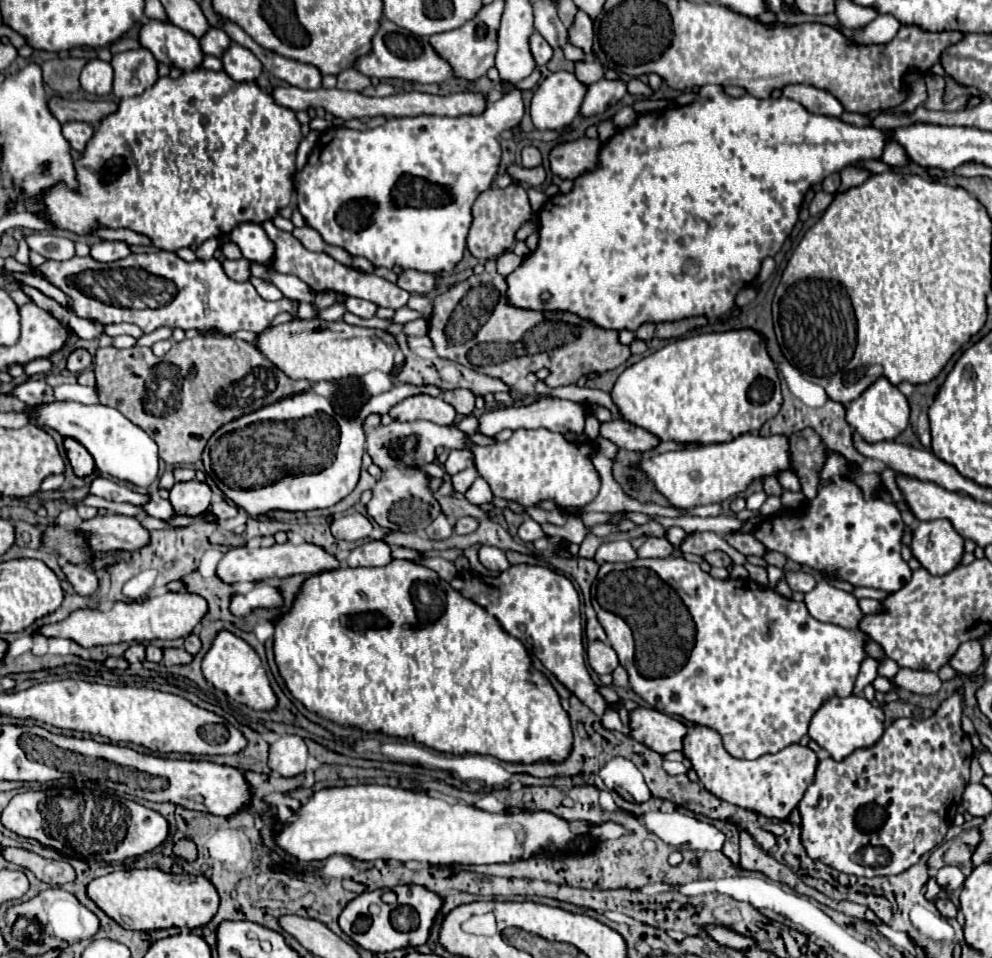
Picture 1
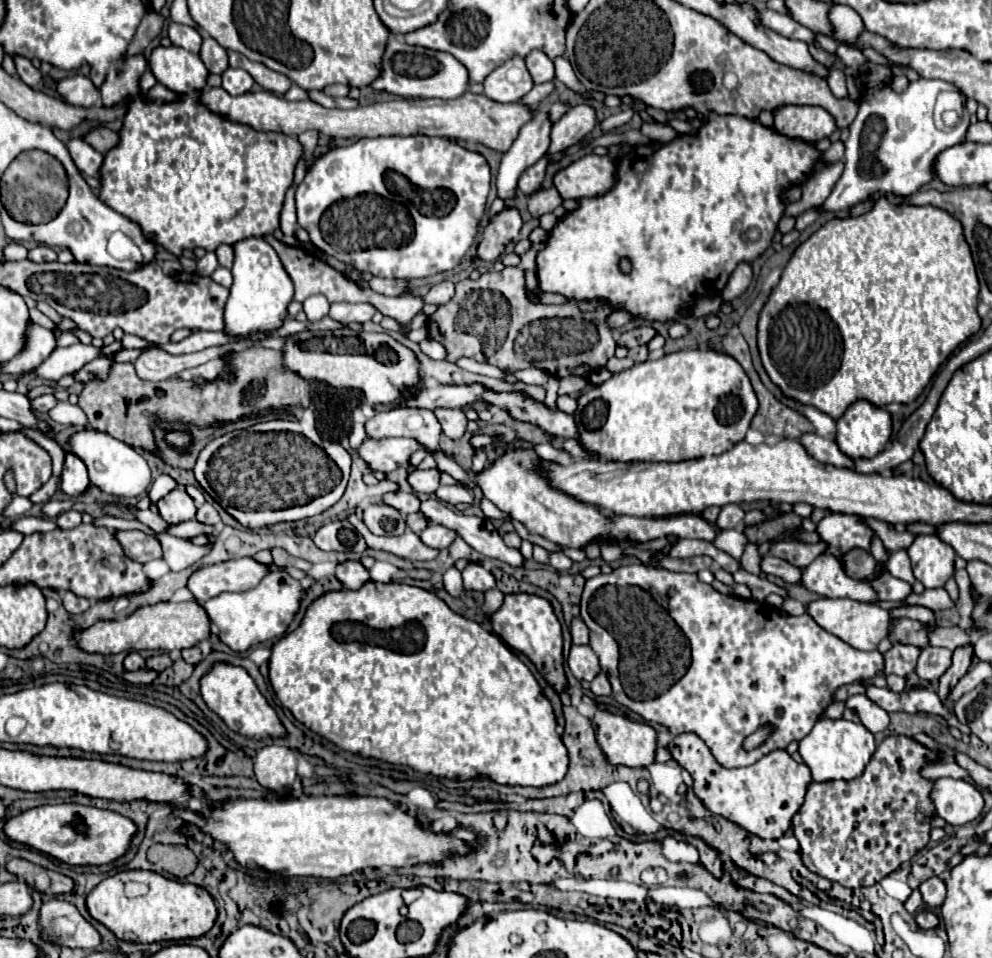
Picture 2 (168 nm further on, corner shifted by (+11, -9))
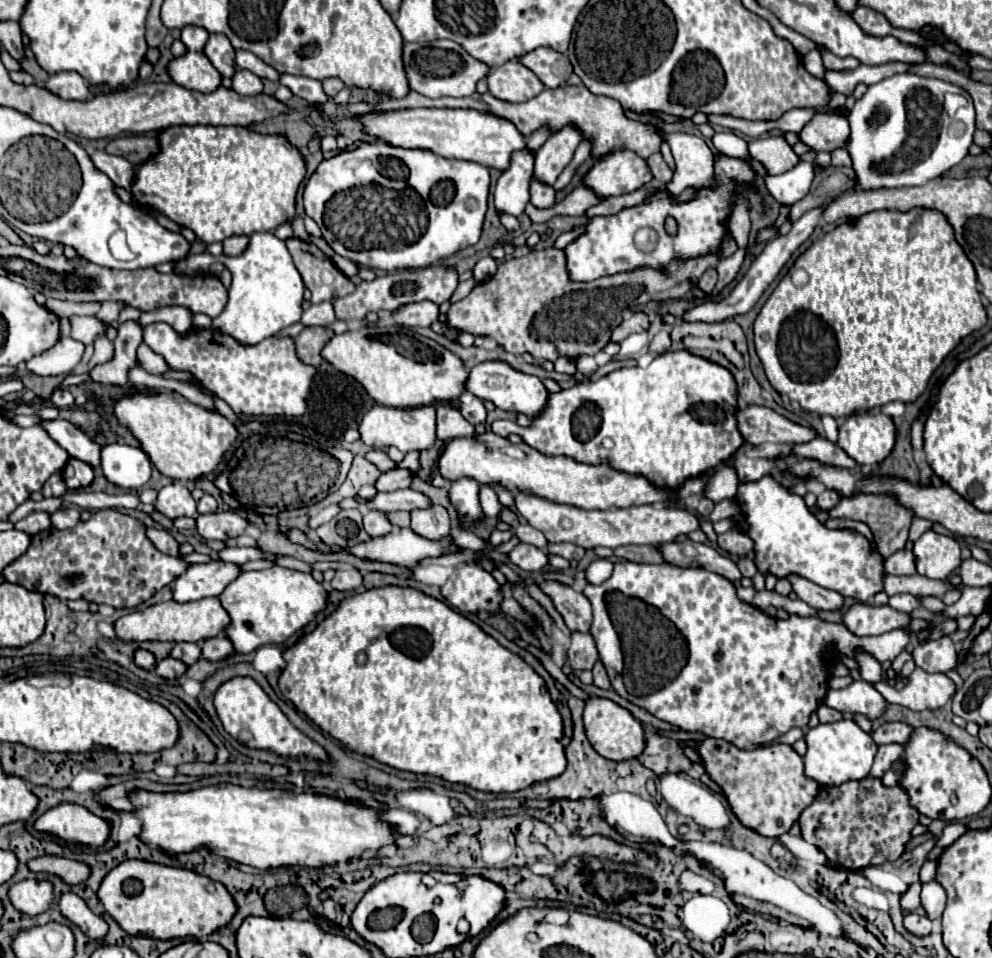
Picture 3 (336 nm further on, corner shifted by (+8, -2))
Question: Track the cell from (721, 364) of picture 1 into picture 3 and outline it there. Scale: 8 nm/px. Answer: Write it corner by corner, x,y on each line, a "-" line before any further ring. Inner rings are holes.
685,349
683,351
667,351
659,357
655,357
655,361
649,365
649,367
629,367
629,369
617,369
617,371
611,371
609,375
601,377
599,381
583,381
583,383
577,383
569,389
561,389
557,393
549,393
547,397
547,405
543,407
543,413
539,413
539,417
533,417
531,419
531,425
529,427
519,427
515,425
513,421
495,421
491,423
491,431
505,437
507,433
515,433
521,437
523,443
527,443
529,447
537,449
539,453
543,455
549,455
549,457
557,457
557,455
565,455
565,457
571,457
579,463
589,463
589,465
599,465
599,463
607,463
611,465
615,471
621,471
621,473
629,473
629,475
641,475
645,479
649,479
655,487
659,489
665,489
669,491
671,495
677,493
683,485
683,481
687,479
695,479
695,477
701,477
701,475
707,475
711,473
713,469
717,469
719,465
723,465
723,461
729,461
735,451
743,445
743,439
741,439
741,433
737,429
737,421
735,421
735,413
737,413
737,387
735,387
735,379
733,375
723,369
721,365
717,363
711,363
703,357
697,357
697,355
691,355
687,353
-
605,441
611,441
611,447
605,447

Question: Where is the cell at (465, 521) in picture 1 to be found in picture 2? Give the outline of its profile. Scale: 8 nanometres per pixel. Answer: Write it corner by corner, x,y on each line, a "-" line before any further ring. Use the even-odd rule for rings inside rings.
428,524
428,528
420,534
420,538
426,546
442,550
456,540
456,532
452,532
450,528
444,528
442,524

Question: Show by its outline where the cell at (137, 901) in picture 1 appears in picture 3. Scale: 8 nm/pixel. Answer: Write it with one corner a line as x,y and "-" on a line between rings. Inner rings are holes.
123,861
109,871
99,887
99,901
129,935
161,941
179,937
207,937
229,925
237,913
237,903
223,883
191,869
175,869
147,861
-
127,881
129,893
125,891

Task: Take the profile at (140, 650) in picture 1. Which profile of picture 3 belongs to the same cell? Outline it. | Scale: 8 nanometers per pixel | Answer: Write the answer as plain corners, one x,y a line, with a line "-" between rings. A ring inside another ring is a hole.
137,649
135,651
135,663
147,671
153,671
155,665
157,665
157,659
153,657
153,653
145,651
145,649

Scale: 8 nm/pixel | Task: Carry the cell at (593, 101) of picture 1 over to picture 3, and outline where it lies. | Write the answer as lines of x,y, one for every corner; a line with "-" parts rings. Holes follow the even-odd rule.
563,127
559,133
551,135
545,145
535,153
533,177
545,185
553,185
559,173
569,165
577,145
581,143
581,133
575,127

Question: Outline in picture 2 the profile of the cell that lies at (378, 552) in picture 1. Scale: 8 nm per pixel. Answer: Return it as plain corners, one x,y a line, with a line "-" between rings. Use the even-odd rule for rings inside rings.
346,560
342,564
338,564
336,568
336,578
342,582
344,588
348,590
358,590
364,582
370,580
370,572
366,566
362,566
356,560

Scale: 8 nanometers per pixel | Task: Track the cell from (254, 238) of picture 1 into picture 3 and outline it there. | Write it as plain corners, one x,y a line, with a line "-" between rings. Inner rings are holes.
269,231
253,233
247,251
237,257
223,257
223,265
231,271
233,283
229,289
229,303
225,311
213,319
213,329
229,333
245,345
255,345
301,321
303,281
293,265
285,241
277,239

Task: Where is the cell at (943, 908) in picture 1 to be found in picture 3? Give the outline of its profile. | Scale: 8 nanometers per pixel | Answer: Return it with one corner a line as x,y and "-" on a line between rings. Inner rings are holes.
907,913
905,919
903,919
903,925
905,925
905,929
909,933
913,933
917,937
923,937
923,935
929,935
931,933
931,921
925,915

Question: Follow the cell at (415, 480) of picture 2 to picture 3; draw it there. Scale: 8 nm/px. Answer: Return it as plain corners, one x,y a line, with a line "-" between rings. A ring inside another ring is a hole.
395,469
395,471
387,471
381,473
377,477
377,481
373,483
373,487
377,491
395,491
395,489
407,489
411,483
411,473
407,469

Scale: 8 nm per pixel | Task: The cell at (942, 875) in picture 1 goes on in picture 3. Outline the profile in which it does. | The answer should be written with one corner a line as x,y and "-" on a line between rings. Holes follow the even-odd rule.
929,881
921,891
921,907
929,919
939,919
945,909
945,889
937,881

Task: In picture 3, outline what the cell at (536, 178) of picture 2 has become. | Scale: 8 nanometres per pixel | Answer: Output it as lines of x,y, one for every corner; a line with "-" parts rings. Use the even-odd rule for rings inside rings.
531,181
531,203
539,209
547,209
551,205
555,205
555,191
553,187
539,183
539,181

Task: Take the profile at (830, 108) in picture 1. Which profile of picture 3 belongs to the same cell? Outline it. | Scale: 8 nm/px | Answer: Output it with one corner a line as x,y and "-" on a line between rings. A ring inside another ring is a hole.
817,113
799,133
801,141
809,145
813,151
835,151
847,145
849,137
849,121
843,115
833,113

